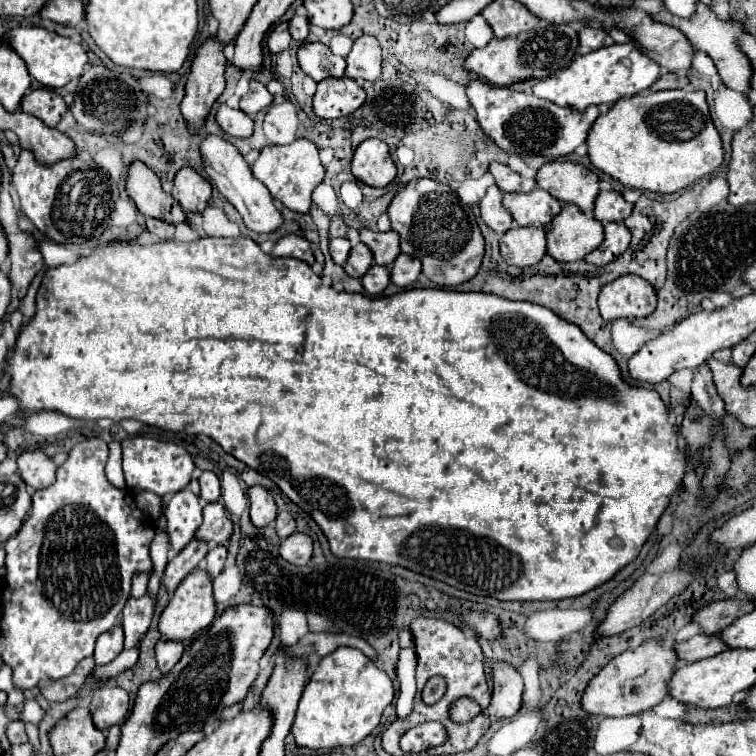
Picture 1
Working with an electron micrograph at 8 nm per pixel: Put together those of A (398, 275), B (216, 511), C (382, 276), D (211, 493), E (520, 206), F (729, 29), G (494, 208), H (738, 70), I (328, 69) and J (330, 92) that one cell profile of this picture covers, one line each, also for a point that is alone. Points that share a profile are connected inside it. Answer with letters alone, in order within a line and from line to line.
A
B
C
D
E
F H
G
I
J

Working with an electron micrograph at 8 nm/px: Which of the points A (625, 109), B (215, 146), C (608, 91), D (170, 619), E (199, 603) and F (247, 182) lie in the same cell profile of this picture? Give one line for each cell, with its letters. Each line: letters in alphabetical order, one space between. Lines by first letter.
A
B F
C
D E

